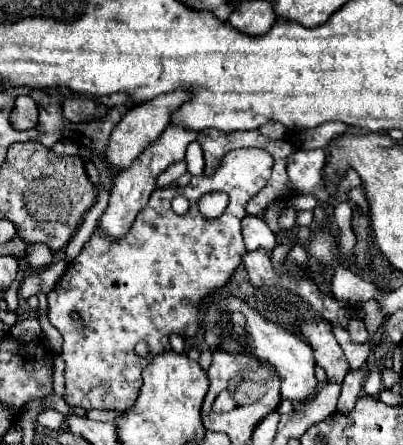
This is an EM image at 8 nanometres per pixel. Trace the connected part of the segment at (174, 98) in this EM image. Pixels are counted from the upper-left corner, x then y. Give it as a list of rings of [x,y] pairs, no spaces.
[[[172,91],[172,93],[166,93],[166,95],[158,95],[156,99],[150,99],[150,101],[144,101],[144,103],[138,103],[136,107],[128,109],[126,115],[120,119],[120,123],[112,129],[112,135],[110,135],[110,143],[108,143],[108,163],[118,167],[118,169],[126,169],[130,167],[130,163],[152,143],[156,141],[162,131],[170,125],[170,117],[172,113],[186,101],[192,99],[192,93],[190,91]]]

